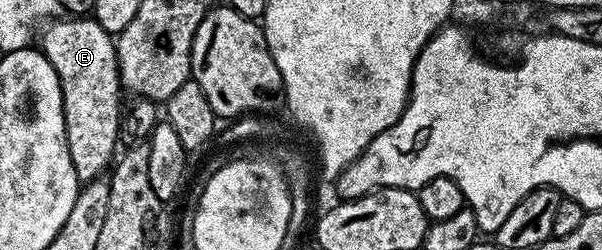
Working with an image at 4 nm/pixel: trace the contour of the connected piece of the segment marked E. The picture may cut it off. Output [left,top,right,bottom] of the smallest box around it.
[41,16,121,184]

